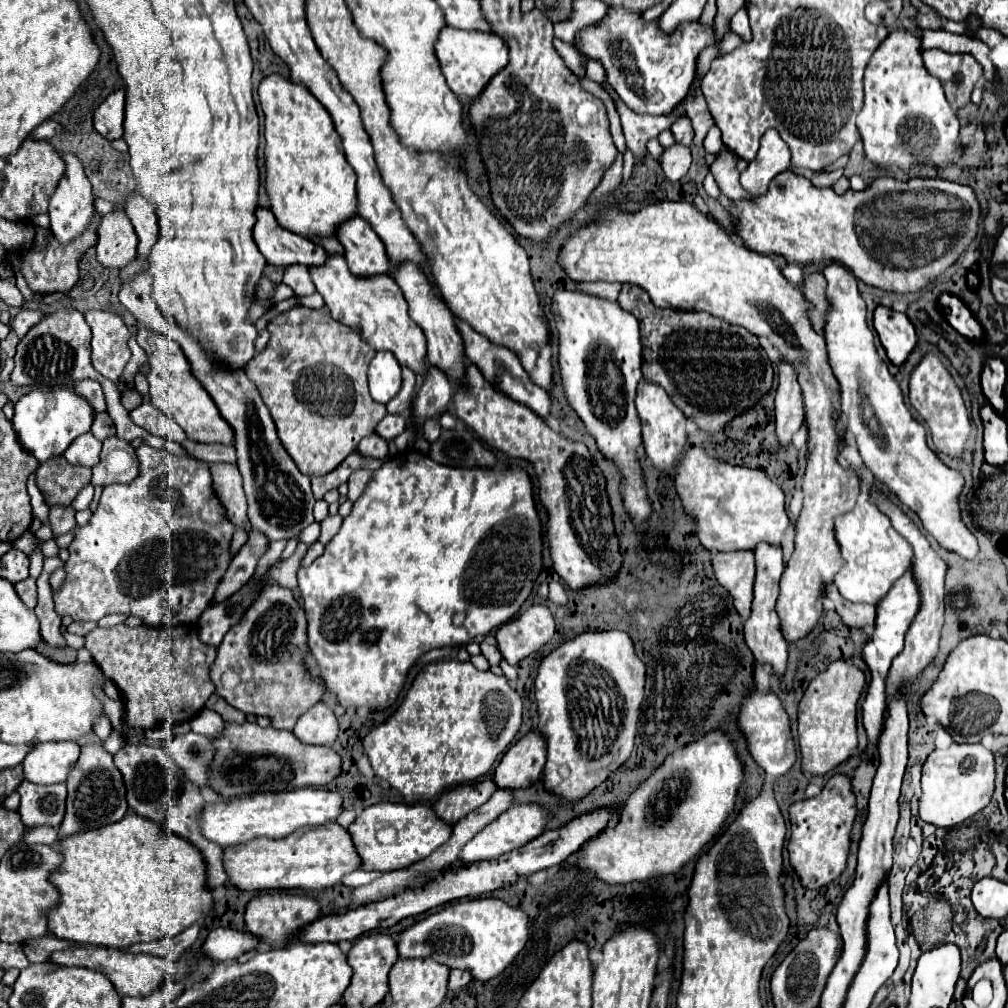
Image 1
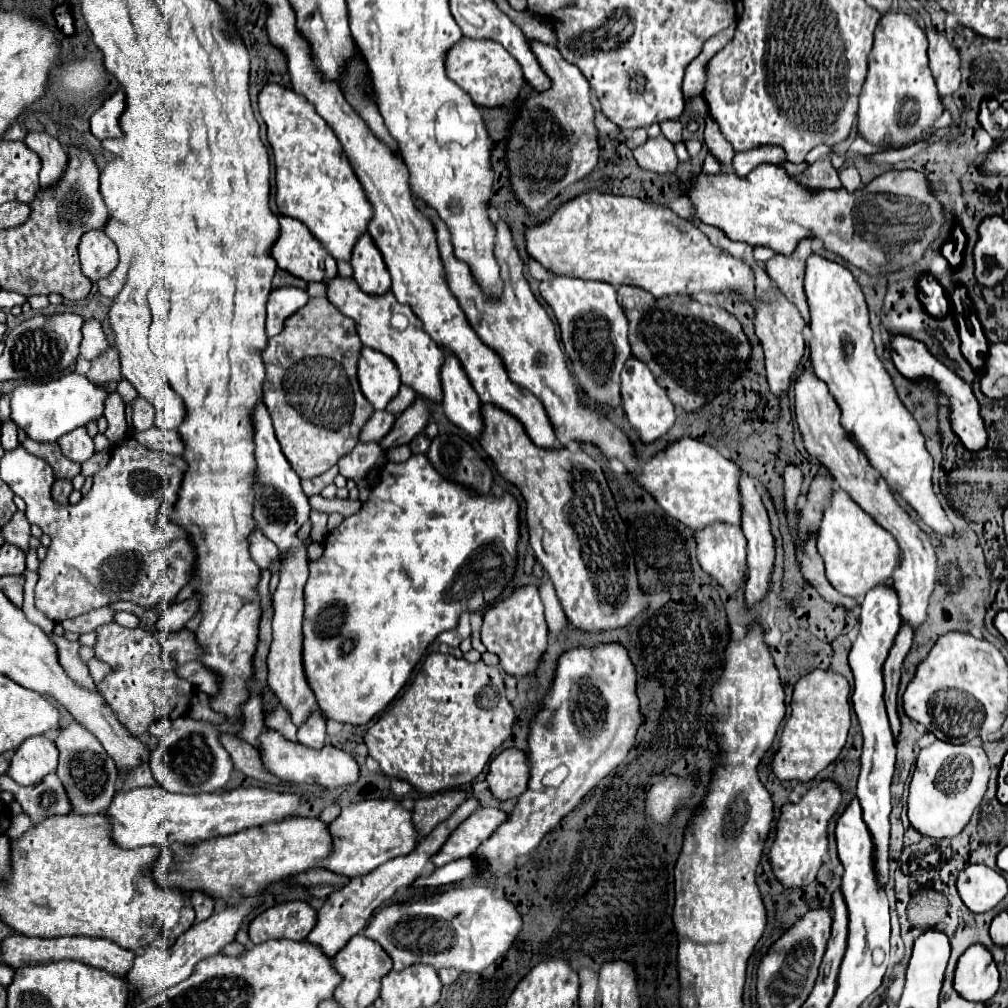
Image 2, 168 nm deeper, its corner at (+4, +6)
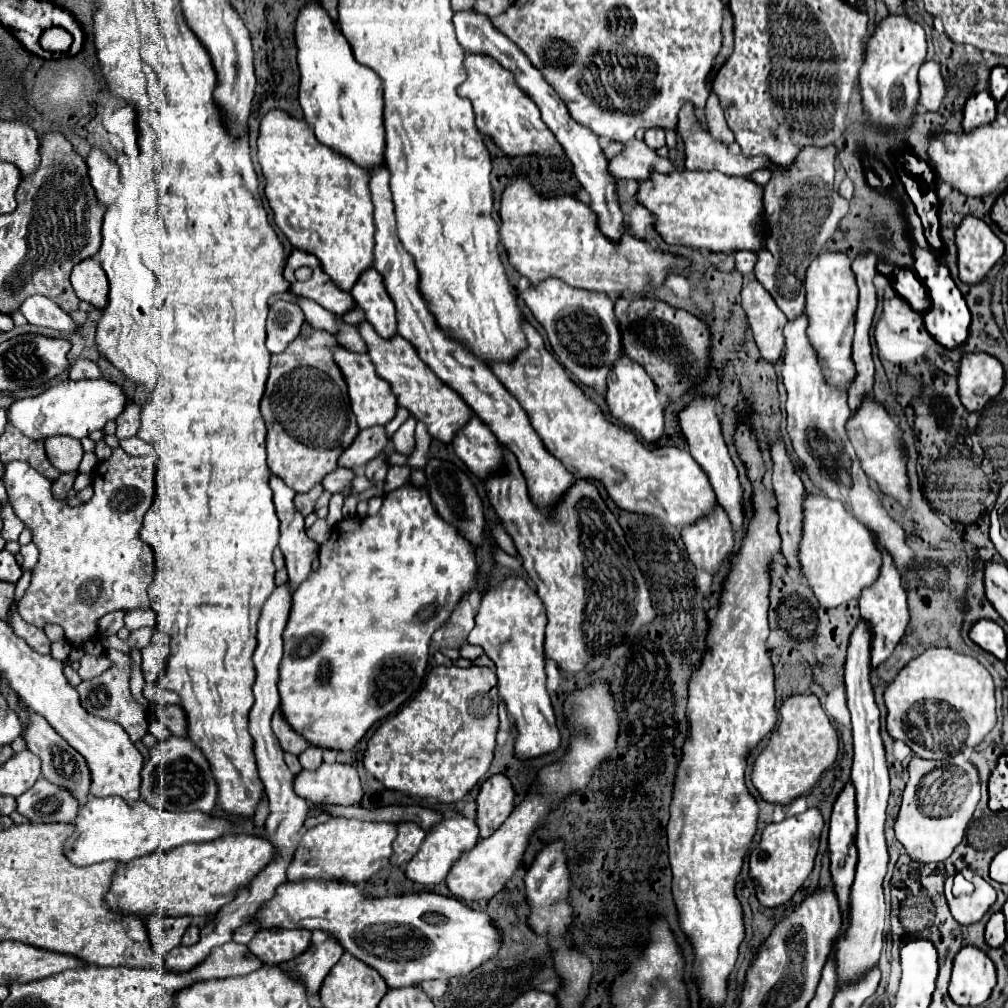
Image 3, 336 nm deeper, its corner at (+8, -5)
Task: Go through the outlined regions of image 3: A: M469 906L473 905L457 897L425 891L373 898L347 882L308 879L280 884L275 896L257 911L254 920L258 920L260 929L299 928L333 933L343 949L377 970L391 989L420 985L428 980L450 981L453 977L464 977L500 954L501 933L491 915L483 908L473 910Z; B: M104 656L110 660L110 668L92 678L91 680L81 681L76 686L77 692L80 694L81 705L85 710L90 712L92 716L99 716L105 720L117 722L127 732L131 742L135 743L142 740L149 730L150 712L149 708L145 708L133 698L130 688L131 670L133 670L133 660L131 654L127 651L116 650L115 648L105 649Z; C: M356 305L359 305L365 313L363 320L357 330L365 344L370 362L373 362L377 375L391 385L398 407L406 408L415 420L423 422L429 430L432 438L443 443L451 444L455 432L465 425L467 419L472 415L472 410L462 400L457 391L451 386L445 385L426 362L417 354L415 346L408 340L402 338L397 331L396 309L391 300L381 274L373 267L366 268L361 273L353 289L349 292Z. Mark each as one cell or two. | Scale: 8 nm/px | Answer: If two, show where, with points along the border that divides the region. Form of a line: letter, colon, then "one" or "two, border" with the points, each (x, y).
A: one
B: one
C: two, border (366, 319), (381, 336), (388, 337), (398, 333)

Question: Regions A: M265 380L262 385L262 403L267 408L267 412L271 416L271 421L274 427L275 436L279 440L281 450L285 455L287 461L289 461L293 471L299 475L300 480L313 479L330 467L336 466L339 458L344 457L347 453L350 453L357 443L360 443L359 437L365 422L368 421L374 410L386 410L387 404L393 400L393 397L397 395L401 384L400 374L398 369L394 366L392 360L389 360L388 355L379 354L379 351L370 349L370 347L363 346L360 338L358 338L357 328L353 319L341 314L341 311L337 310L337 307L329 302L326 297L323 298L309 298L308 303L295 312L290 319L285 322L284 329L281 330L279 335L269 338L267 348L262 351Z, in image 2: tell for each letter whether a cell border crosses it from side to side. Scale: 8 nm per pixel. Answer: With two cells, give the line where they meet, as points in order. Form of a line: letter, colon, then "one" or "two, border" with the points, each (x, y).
A: two, border (363, 346), (357, 359), (357, 382), (361, 394), (374, 409)

